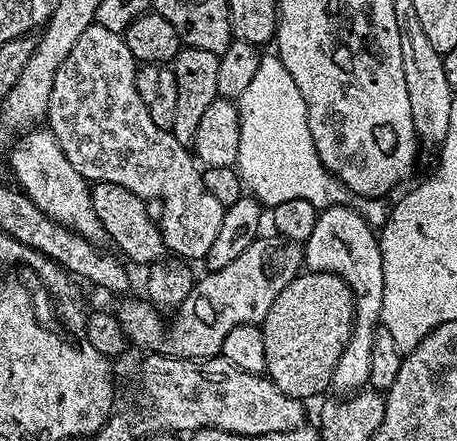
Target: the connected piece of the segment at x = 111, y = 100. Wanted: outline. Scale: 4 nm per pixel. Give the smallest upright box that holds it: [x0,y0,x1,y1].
[44,22,226,261]

